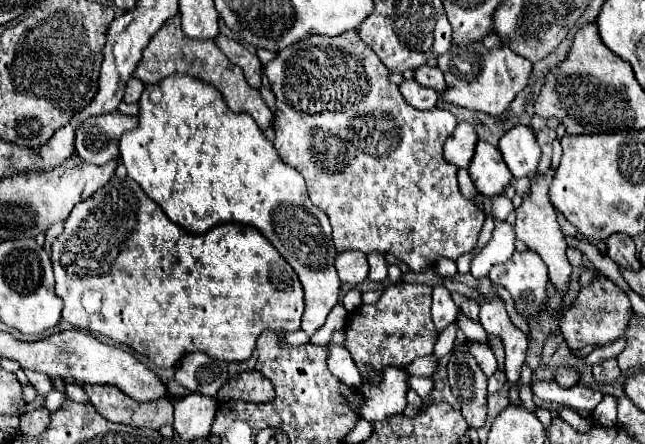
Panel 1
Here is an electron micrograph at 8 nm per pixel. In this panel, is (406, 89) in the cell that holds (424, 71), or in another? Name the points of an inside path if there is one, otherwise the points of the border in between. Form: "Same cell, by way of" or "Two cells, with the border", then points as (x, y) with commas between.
Two cells, with the border (414, 79), (416, 83), (432, 88), (440, 95)

